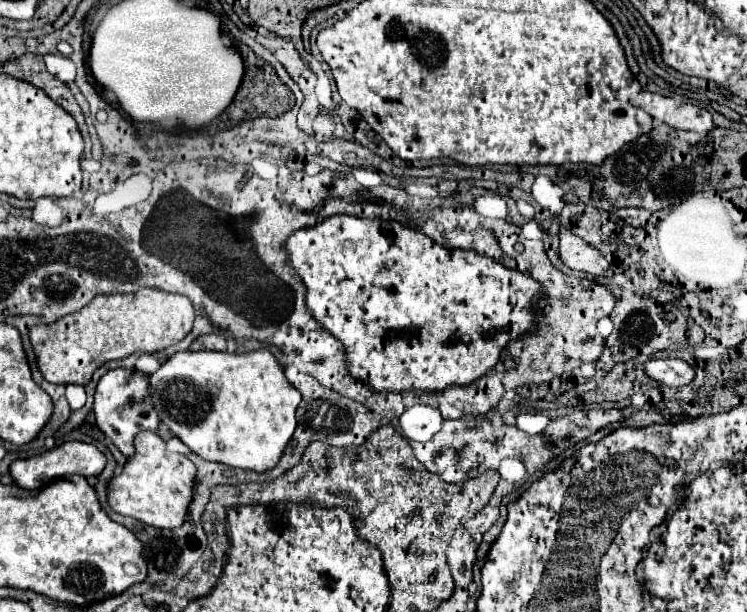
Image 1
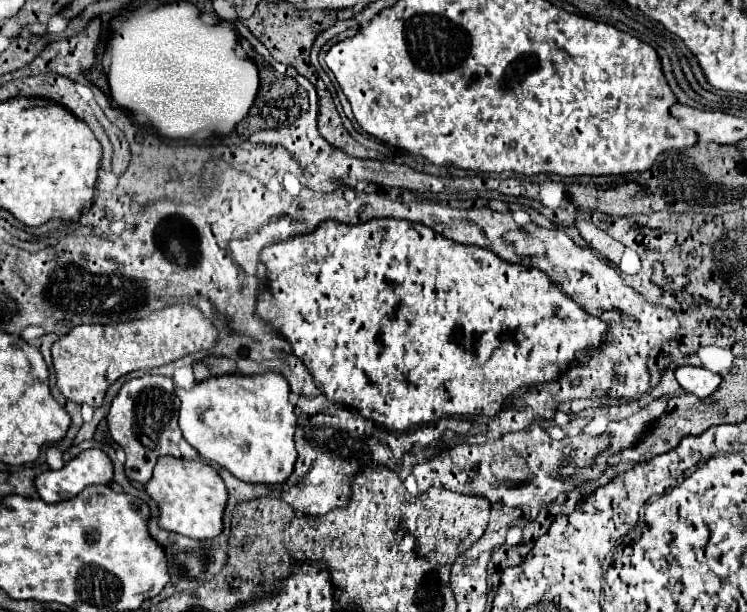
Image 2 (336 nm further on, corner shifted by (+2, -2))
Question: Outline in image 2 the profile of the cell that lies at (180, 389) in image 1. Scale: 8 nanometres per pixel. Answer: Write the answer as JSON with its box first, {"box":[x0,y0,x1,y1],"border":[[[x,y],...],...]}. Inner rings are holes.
{"box":[177,372,297,484],"border":[[[265,372],[261,376],[217,376],[205,382],[197,382],[195,388],[177,388],[181,400],[179,426],[183,438],[209,462],[217,462],[227,468],[235,478],[249,484],[283,484],[293,472],[297,450],[295,450],[295,428],[297,416],[293,404],[289,402],[289,384],[285,376],[275,372]]]}

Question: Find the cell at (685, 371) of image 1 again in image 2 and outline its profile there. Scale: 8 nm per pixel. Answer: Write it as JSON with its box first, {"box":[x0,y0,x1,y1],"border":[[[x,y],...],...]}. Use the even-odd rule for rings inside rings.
{"box":[675,366,721,398],"border":[[[681,366],[681,368],[677,368],[675,376],[677,376],[677,382],[681,384],[681,388],[685,388],[689,394],[695,394],[699,398],[711,396],[721,384],[721,376],[707,368]]]}

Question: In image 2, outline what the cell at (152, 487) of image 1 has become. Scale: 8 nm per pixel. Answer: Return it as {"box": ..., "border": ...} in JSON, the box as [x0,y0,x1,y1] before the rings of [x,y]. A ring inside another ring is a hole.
{"box":[145,456,229,540],"border":[[[161,456],[161,460],[157,460],[153,478],[145,484],[145,490],[159,504],[161,528],[197,540],[217,538],[223,532],[223,512],[229,492],[223,478],[211,464]]]}

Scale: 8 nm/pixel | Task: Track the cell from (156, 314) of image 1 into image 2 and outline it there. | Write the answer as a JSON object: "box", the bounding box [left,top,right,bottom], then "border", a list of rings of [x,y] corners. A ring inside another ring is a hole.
{"box":[53,304,217,408],"border":[[[191,304],[167,306],[153,312],[149,318],[101,326],[75,326],[67,336],[59,338],[53,352],[53,366],[57,374],[57,386],[63,396],[75,404],[89,404],[99,408],[109,386],[135,370],[151,370],[171,364],[187,354],[209,350],[217,342],[217,330],[209,318],[205,318]]]}

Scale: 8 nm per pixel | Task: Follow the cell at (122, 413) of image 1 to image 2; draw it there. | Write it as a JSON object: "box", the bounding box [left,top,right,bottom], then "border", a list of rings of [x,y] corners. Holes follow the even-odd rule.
{"box":[107,374,183,484],"border":[[[145,374],[141,378],[135,378],[119,390],[117,398],[111,404],[107,424],[113,440],[125,450],[127,462],[125,462],[125,474],[129,480],[147,484],[153,474],[153,466],[159,456],[175,456],[181,458],[179,452],[179,440],[183,438],[179,422],[177,422],[177,394],[175,384],[167,376],[155,376]]]}

